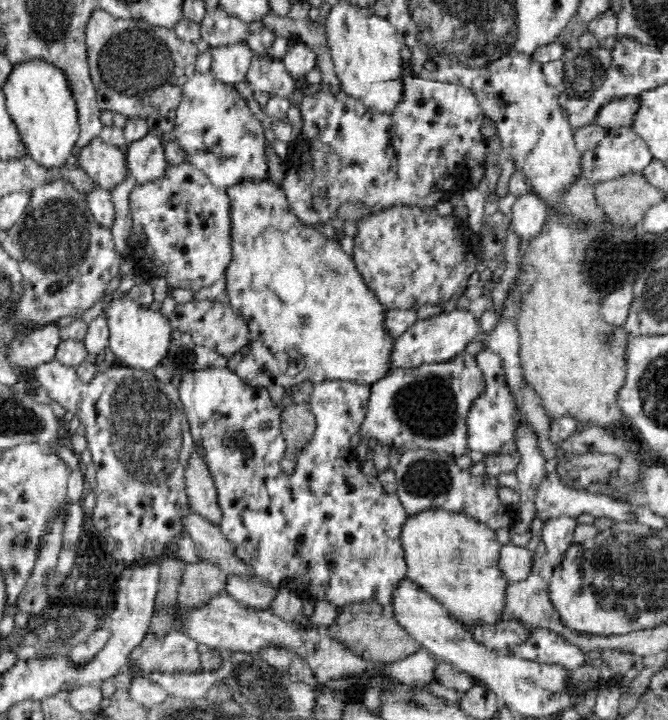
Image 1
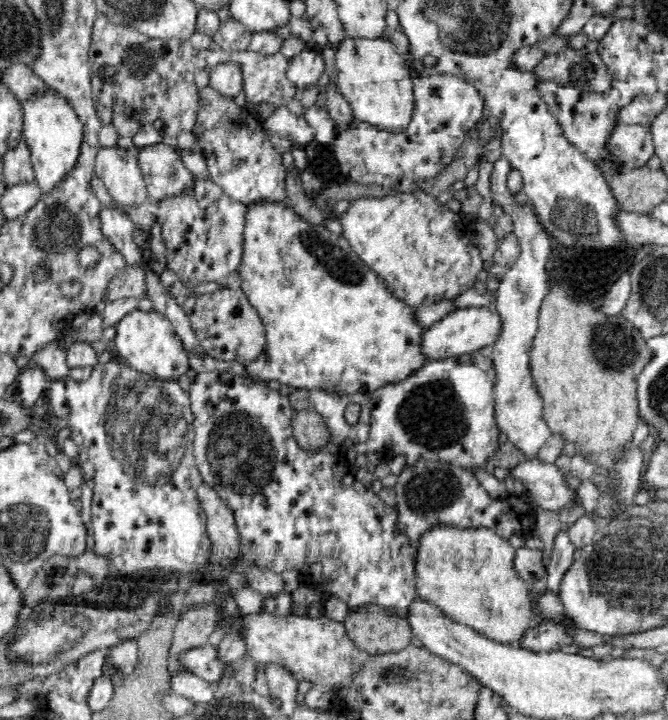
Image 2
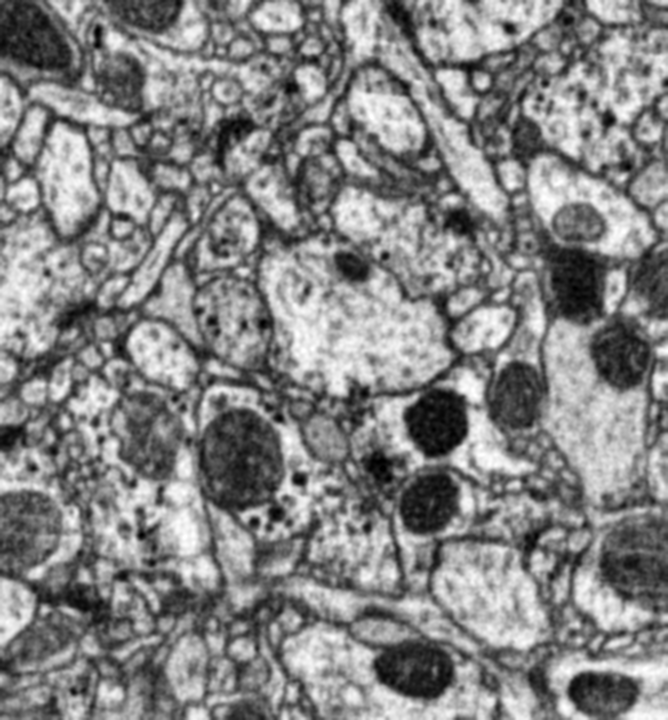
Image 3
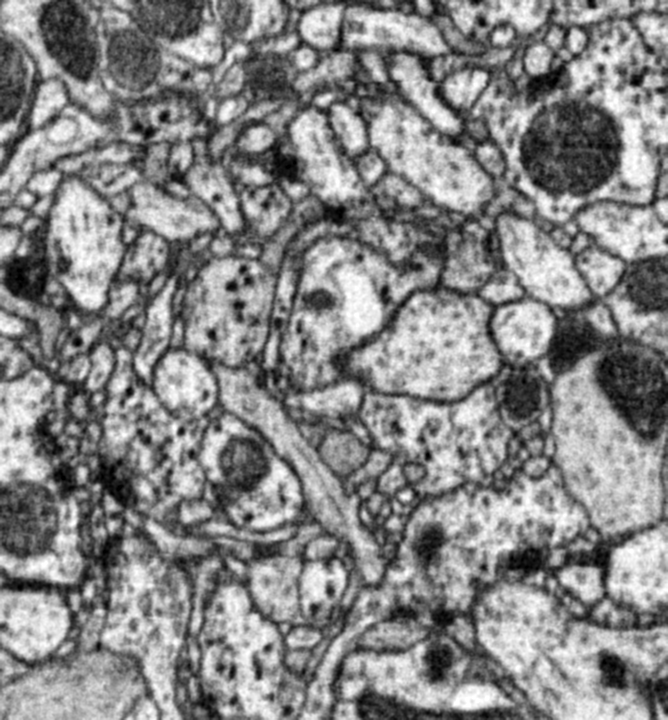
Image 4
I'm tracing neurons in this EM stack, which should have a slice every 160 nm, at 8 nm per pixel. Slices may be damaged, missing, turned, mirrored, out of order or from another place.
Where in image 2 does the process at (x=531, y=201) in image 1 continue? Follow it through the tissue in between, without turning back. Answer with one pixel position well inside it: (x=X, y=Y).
(x=524, y=289)

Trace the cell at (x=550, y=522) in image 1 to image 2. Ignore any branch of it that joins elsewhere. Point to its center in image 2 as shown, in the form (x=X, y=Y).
(x=561, y=558)

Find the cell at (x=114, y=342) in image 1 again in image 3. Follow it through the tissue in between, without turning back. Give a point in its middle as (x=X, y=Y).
(x=163, y=358)

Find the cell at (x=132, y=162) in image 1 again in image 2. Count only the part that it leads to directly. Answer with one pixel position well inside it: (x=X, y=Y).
(x=167, y=178)

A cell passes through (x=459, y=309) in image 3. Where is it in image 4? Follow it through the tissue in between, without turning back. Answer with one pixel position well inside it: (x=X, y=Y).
(x=504, y=288)

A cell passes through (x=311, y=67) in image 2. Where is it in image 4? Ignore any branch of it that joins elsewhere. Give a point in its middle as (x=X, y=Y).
(x=352, y=130)

